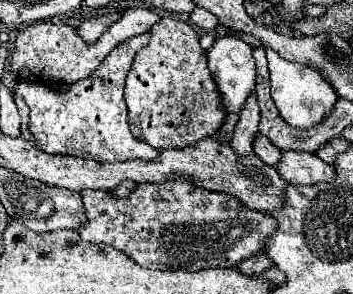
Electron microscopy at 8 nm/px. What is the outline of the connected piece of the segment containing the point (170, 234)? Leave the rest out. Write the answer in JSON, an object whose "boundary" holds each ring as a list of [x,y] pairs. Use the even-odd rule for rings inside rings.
{"boundary":[[[171,180],[171,184],[137,184],[125,200],[119,200],[105,190],[83,190],[81,198],[87,214],[87,222],[77,230],[81,240],[109,244],[133,258],[139,266],[151,270],[197,272],[203,268],[235,268],[239,262],[257,254],[263,248],[263,240],[275,228],[269,214],[243,208],[243,204],[239,204],[233,196],[195,188],[195,184],[187,184],[185,180]]]}

